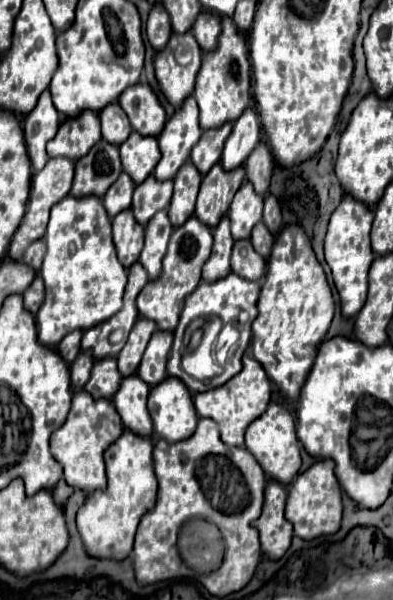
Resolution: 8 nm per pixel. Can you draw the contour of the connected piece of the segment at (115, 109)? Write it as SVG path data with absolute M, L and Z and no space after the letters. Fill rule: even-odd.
M117 102L107 104L107 108L103 108L103 112L99 112L99 120L101 120L103 138L107 142L111 142L111 144L119 146L131 134L129 118L127 118L127 114L123 112L123 108Z

